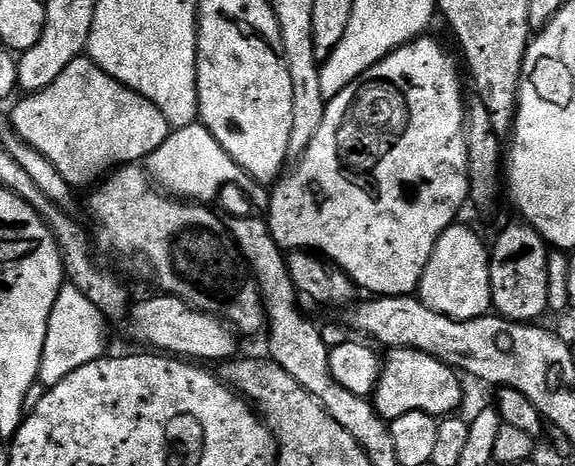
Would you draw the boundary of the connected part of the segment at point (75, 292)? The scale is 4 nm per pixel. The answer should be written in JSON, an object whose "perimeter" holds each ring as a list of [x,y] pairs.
{"perimeter":[[[63,284],[48,320],[48,336],[44,342],[38,382],[46,388],[55,386],[76,372],[76,368],[84,368],[84,364],[92,364],[97,358],[103,357],[107,353],[106,326],[108,319],[100,312],[100,308],[95,308],[87,300],[80,288]]]}

